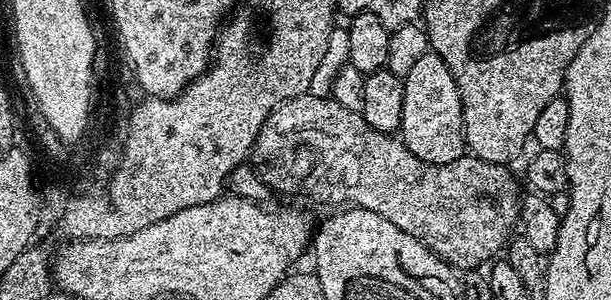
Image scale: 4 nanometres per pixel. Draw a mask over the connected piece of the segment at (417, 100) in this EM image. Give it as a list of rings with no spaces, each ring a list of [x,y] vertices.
[[[433,50],[410,68],[410,73],[403,76],[404,96],[402,97],[402,121],[398,132],[399,138],[423,163],[446,165],[460,159],[466,153],[464,141],[464,122],[462,121],[462,101],[458,85],[446,69],[446,61],[438,57]]]

